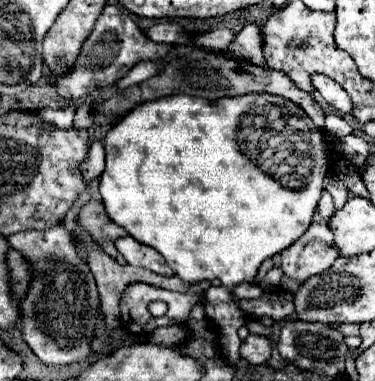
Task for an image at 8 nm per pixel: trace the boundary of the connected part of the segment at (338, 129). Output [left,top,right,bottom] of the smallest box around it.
[324,112,352,140]

